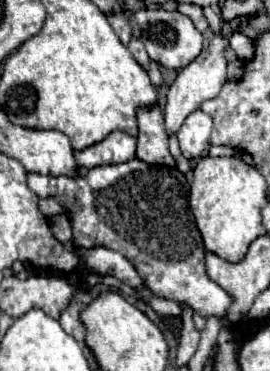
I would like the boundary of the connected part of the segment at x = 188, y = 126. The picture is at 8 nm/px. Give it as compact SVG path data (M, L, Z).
M194 110L178 130L180 150L184 158L194 160L202 156L210 148L210 134L212 134L212 118L202 110Z

